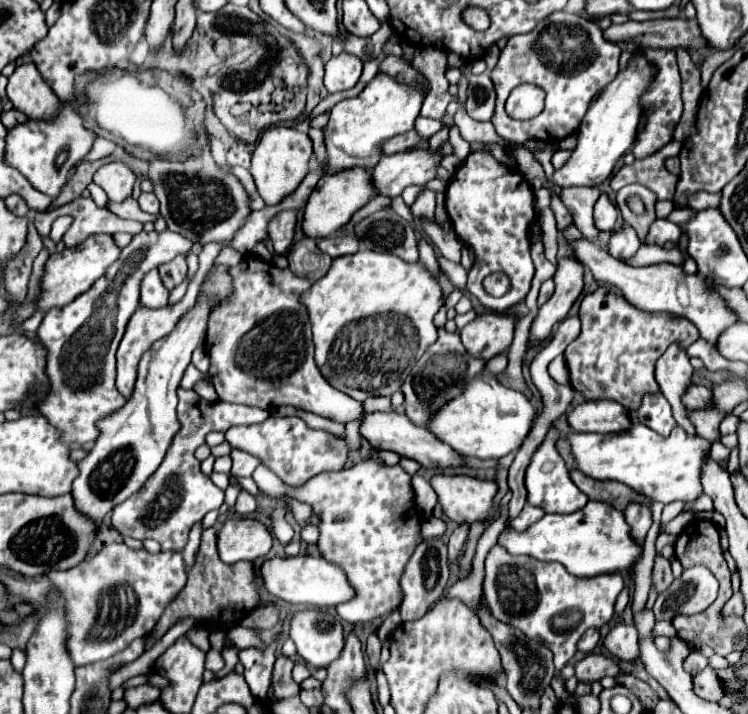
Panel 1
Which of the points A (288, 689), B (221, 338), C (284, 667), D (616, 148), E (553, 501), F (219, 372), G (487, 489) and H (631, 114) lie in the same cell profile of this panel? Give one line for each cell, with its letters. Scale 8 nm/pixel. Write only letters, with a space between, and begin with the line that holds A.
A C
B F
D H
E
G

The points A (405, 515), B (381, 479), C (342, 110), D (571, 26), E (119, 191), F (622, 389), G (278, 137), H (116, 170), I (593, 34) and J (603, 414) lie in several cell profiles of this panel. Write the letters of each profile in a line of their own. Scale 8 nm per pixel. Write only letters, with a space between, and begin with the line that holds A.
A B
C
D I
E H
F
G
J

